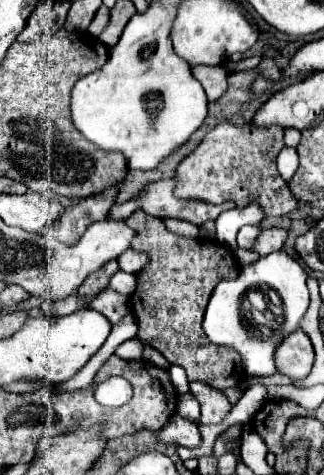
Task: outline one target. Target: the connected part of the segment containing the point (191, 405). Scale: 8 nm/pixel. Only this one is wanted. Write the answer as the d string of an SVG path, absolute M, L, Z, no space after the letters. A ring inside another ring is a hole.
M186 393L186 395L178 397L178 409L176 409L176 413L182 419L186 419L186 421L196 423L198 415L200 415L200 405L198 405L198 401L190 393Z

